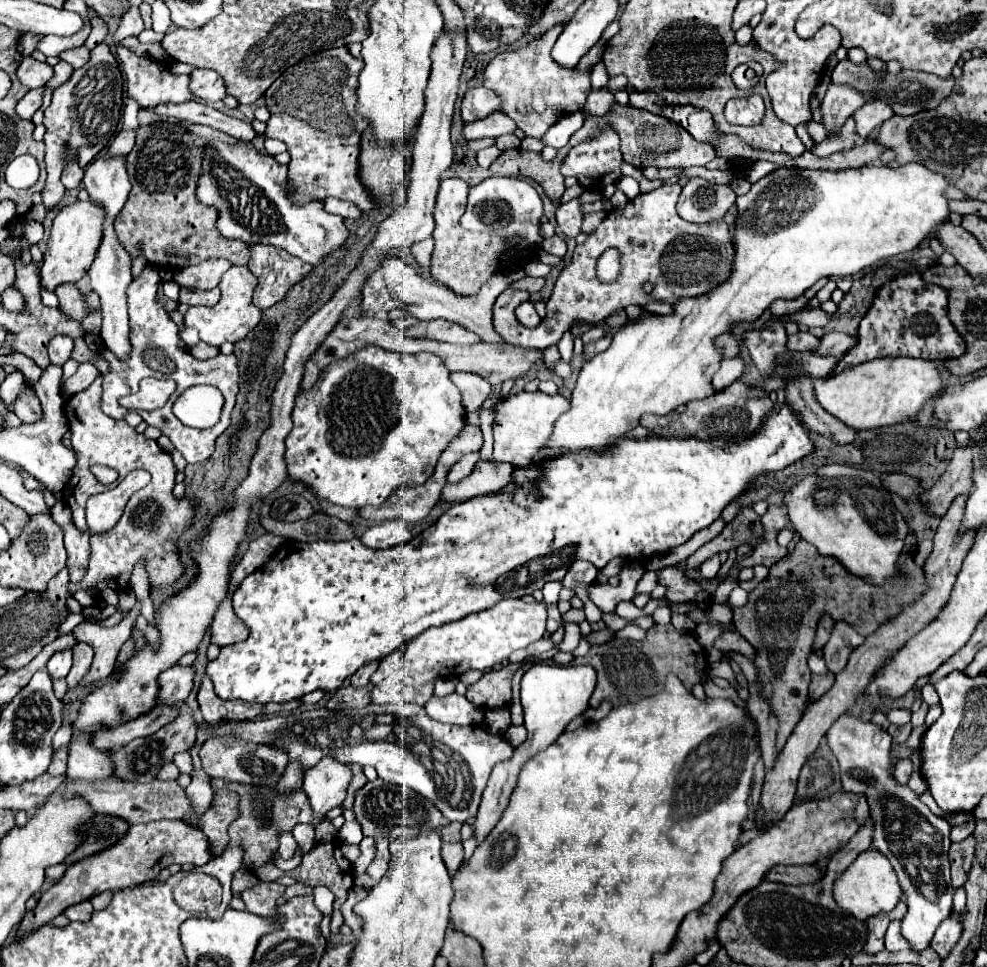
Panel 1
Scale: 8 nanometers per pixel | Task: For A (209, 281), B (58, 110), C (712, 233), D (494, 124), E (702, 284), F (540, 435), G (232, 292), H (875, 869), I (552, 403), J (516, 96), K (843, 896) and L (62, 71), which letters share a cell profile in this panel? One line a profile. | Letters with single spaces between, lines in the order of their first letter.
A
B
C E
D
F I
G
H K
J
L

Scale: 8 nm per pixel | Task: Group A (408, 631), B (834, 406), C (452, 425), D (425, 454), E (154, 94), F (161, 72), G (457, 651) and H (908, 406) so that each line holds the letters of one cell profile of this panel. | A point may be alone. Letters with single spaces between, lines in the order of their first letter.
A
B H
C D
E F
G

